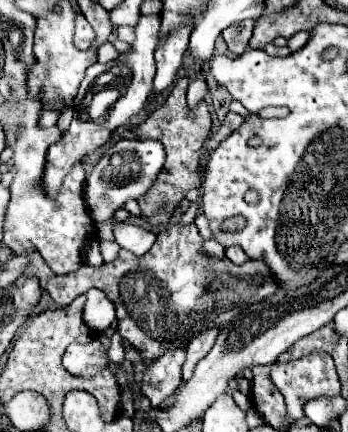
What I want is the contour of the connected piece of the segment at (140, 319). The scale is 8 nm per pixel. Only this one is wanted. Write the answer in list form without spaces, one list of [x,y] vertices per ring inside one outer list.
[[[194,223],[186,227],[172,225],[158,233],[156,243],[142,257],[120,249],[116,261],[100,267],[82,265],[76,273],[68,275],[54,275],[44,265],[40,253],[28,251],[26,255],[32,265],[28,265],[26,275],[36,277],[40,287],[62,307],[70,305],[78,295],[92,287],[102,289],[116,305],[118,333],[140,351],[144,365],[150,367],[166,351],[186,347],[202,329],[224,327],[242,309],[266,299],[278,289],[270,269],[262,261],[248,259],[244,265],[234,265],[228,257],[216,259],[204,253],[202,243]]]

